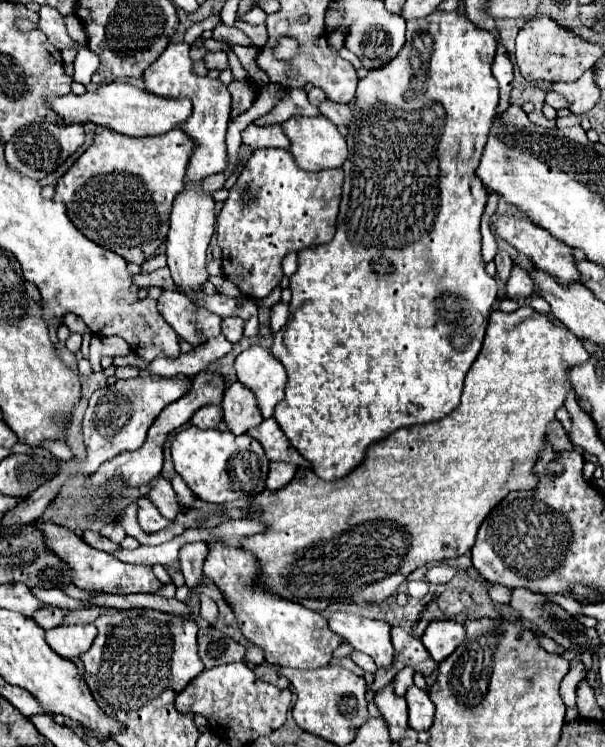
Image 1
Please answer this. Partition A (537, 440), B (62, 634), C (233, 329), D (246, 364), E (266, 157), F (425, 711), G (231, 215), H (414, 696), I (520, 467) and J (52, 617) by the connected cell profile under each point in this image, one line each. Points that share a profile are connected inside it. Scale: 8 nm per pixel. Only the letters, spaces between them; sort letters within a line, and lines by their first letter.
A I
B
C
D
E G
F H
J

